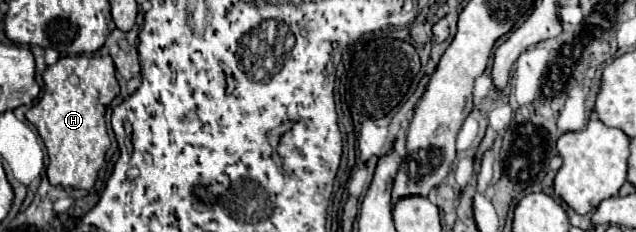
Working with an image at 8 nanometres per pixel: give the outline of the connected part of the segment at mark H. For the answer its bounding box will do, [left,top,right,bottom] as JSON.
[25,56,119,189]

